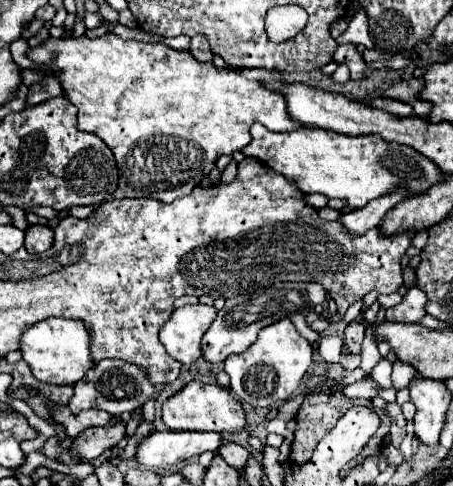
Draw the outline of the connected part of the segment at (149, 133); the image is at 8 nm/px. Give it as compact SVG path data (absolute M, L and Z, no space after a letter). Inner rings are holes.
M106 33L98 39L86 39L86 37L70 37L70 35L64 35L64 37L50 37L44 45L36 47L36 49L30 49L28 51L28 57L36 63L46 63L50 65L52 69L60 71L60 83L66 91L66 97L78 107L78 129L80 131L88 131L88 133L94 133L98 135L114 153L116 157L116 165L118 165L118 171L120 171L120 179L118 179L118 189L112 193L114 199L124 199L124 197L150 197L150 199L158 199L162 203L170 203L178 197L184 197L188 195L194 187L200 185L202 177L206 177L214 165L216 165L216 159L220 155L232 155L234 151L242 151L244 145L248 145L248 141L252 139L250 135L250 125L252 123L262 123L264 127L268 129L274 129L274 131L294 131L294 129L300 129L302 123L298 121L292 121L292 117L288 117L288 105L286 105L286 99L282 97L282 93L278 91L272 91L268 87L264 87L260 81L250 81L244 77L242 71L236 71L236 69L230 69L230 67L224 67L224 69L218 69L212 61L208 63L202 63L198 59L192 57L190 51L174 51L162 43L140 43L140 41L124 41L120 39L118 35L114 33ZM56 51L56 63L52 65L52 55Z

